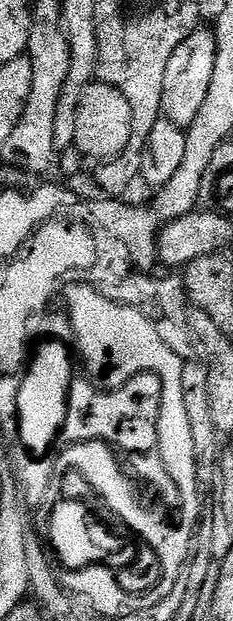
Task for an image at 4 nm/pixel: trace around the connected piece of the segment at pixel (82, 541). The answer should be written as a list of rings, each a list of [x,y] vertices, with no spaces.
[[[60,502],[52,506],[50,516],[51,549],[56,550],[59,565],[65,570],[84,570],[88,566],[111,566],[117,572],[123,572],[132,561],[138,558],[136,546],[126,540],[119,525],[111,526],[103,522],[96,514],[88,511],[84,502]]]

